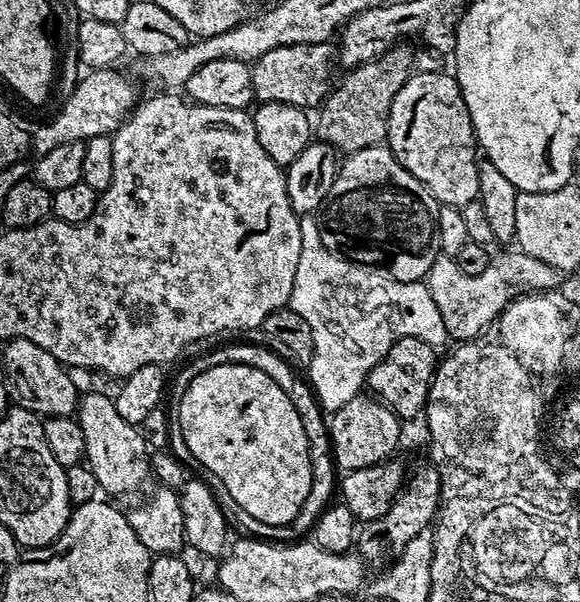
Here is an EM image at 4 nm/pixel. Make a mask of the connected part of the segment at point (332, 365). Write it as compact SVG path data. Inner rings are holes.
M301 217L300 231L302 256L298 256L298 272L294 272L294 288L288 305L298 312L298 316L305 318L306 324L310 324L310 333L314 335L314 356L306 367L306 374L321 410L334 412L342 408L342 404L350 404L350 400L365 389L374 364L378 364L378 360L382 360L398 340L417 338L434 348L449 345L450 337L442 322L442 315L423 281L399 282L379 268L364 266L361 262L352 262L330 252L330 248L322 244L320 223L315 217Z

